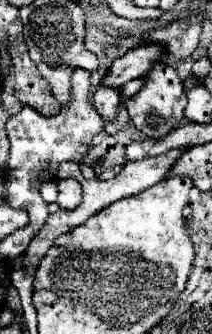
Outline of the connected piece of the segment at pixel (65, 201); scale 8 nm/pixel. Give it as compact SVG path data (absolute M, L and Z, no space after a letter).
M74 178L58 180L58 204L60 208L76 208L82 202L82 186Z

